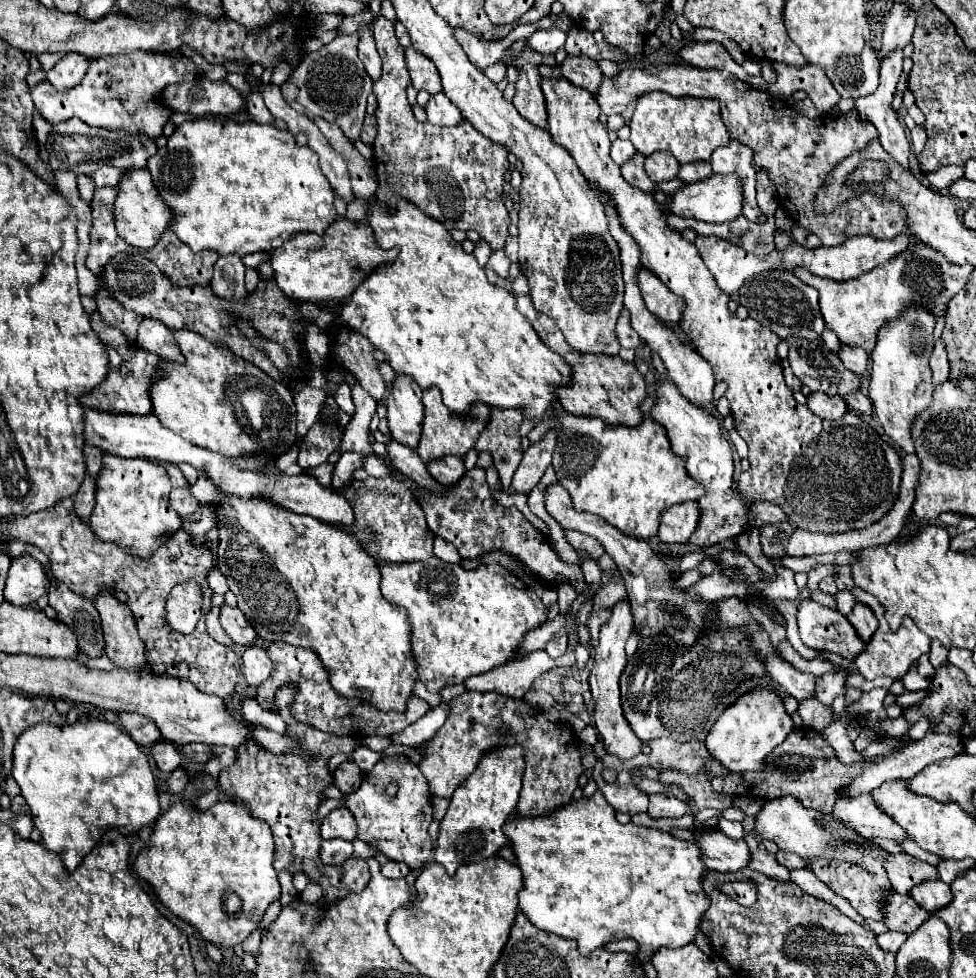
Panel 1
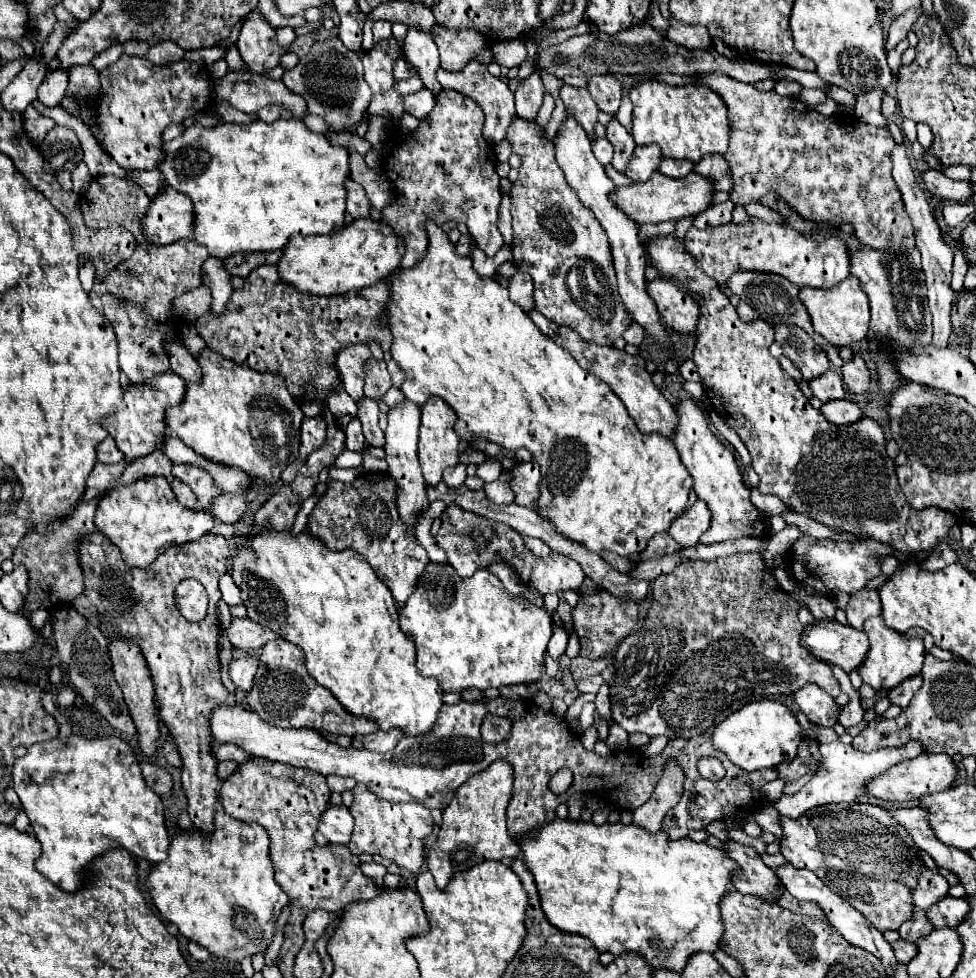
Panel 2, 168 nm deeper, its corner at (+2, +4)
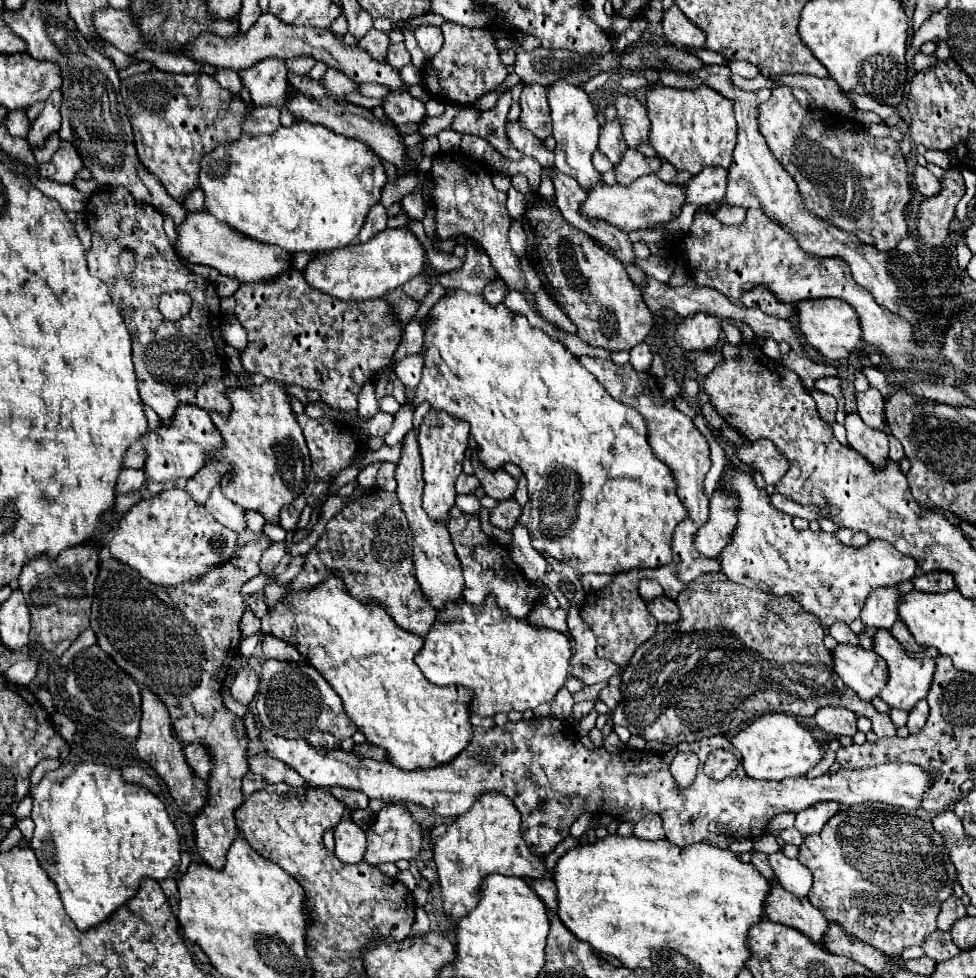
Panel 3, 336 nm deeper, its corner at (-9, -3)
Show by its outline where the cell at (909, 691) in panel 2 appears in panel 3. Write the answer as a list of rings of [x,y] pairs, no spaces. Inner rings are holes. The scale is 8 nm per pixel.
[[[920,700],[910,712],[908,712],[908,730],[910,730],[910,734],[916,734],[922,726],[924,726],[924,722],[926,722],[926,718],[928,718],[928,704],[926,704],[926,700]]]

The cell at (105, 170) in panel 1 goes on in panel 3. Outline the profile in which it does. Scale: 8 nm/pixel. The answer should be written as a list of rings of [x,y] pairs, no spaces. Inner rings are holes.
[[[194,188],[194,190],[184,198],[182,204],[186,206],[188,212],[200,212],[200,210],[204,210],[204,196],[202,196],[202,190]]]

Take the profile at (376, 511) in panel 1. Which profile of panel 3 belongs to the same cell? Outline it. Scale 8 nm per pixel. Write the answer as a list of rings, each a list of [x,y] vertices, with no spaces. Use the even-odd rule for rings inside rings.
[[[374,486],[362,498],[350,500],[342,512],[328,522],[324,536],[306,554],[304,570],[292,580],[292,588],[312,588],[326,580],[330,572],[344,578],[344,584],[354,598],[374,598],[384,604],[400,628],[418,636],[424,636],[430,630],[436,610],[428,604],[422,586],[414,576],[412,536],[396,492],[386,492]]]

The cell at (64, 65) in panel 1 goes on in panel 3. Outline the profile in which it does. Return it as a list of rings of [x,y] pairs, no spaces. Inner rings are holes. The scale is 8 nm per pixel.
[[[54,90],[46,100],[46,108],[32,122],[32,128],[26,136],[32,148],[40,146],[48,134],[58,132],[58,128],[60,128],[60,106],[62,106],[62,92]]]

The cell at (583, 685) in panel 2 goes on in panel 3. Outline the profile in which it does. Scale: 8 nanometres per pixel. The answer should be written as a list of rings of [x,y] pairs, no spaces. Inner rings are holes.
[[[608,684],[606,688],[602,688],[602,690],[600,690],[598,700],[600,700],[600,702],[604,702],[610,710],[614,710],[614,708],[618,706],[618,702],[620,702],[620,688],[618,688],[618,686]]]

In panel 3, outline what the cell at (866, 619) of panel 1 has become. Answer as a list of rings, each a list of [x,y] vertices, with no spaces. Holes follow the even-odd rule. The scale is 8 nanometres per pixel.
[[[896,586],[878,588],[878,590],[870,592],[870,596],[862,608],[862,614],[860,614],[862,624],[866,628],[890,630],[892,624],[898,620],[898,614],[896,614],[898,600],[900,600],[900,594],[898,594]]]

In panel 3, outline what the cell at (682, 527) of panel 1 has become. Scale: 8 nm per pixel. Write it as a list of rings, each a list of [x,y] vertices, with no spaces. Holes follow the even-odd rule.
[[[716,488],[716,492],[710,498],[710,516],[706,524],[700,526],[700,530],[694,534],[694,546],[700,554],[708,558],[716,558],[722,548],[730,542],[734,524],[736,524],[736,500],[728,496],[722,488]]]

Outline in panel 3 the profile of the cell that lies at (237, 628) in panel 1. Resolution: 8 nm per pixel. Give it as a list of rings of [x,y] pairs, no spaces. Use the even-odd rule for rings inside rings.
[[[260,634],[262,636],[262,654],[264,658],[278,658],[278,660],[294,660],[294,662],[304,662],[300,652],[294,648],[294,644],[276,638],[272,634]]]

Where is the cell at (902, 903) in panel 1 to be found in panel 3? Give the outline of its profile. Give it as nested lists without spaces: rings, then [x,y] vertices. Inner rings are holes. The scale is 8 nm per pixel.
[[[942,930],[932,932],[932,934],[922,942],[922,950],[924,950],[926,956],[934,958],[936,962],[948,960],[950,956],[956,956],[956,954],[958,954],[958,948],[956,948],[956,944],[952,942],[950,934],[948,934],[948,932],[942,932]]]

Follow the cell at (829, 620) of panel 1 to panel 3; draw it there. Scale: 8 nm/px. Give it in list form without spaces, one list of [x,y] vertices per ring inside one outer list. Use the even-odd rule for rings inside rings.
[[[838,644],[832,650],[834,670],[862,700],[880,694],[888,680],[886,662],[874,652],[854,644]]]

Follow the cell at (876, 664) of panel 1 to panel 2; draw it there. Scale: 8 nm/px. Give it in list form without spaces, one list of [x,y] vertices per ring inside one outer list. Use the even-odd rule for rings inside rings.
[[[881,617],[867,619],[865,625],[863,625],[863,631],[867,633],[869,643],[871,643],[867,659],[863,661],[863,665],[859,669],[859,675],[863,677],[863,683],[871,685],[875,691],[877,689],[893,689],[901,681],[919,675],[923,659],[925,659],[925,649],[923,649],[921,639],[905,639],[895,629],[889,629]]]

